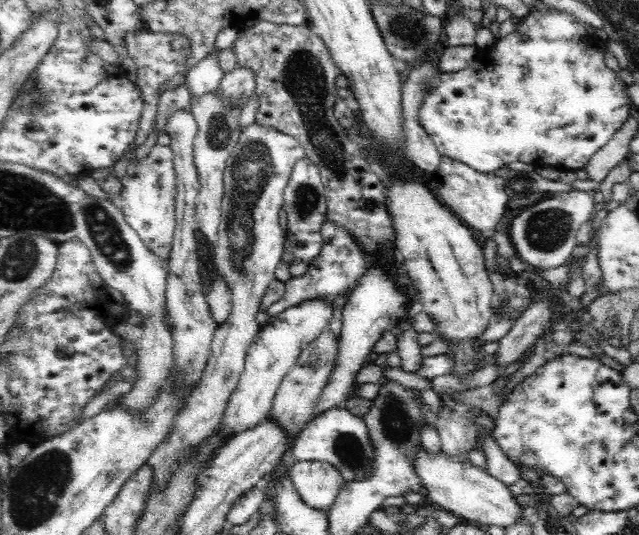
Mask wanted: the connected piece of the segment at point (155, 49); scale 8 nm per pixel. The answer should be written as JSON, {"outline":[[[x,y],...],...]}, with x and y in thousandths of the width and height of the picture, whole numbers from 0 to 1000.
{"outline":[[[203,56],[194,65],[200,101],[216,125],[214,159],[222,174],[225,200],[221,207],[216,245],[205,273],[224,269],[239,237],[249,181],[254,172],[290,155],[291,112],[299,103],[297,77],[285,64],[238,62],[233,56]]]}

